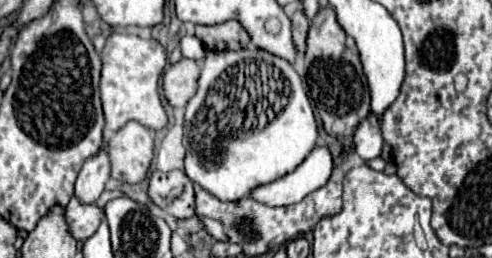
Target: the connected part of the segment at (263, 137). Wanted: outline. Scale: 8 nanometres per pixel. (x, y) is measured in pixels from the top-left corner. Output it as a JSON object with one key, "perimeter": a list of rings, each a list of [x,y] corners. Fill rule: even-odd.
{"perimeter":[[[262,49],[208,51],[198,91],[186,105],[184,129],[188,151],[184,171],[190,181],[196,181],[220,201],[240,201],[258,185],[266,185],[294,171],[316,147],[318,139],[314,111],[300,75],[286,59]],[[222,141],[224,149],[218,151]],[[198,153],[210,163],[202,163]]]}

